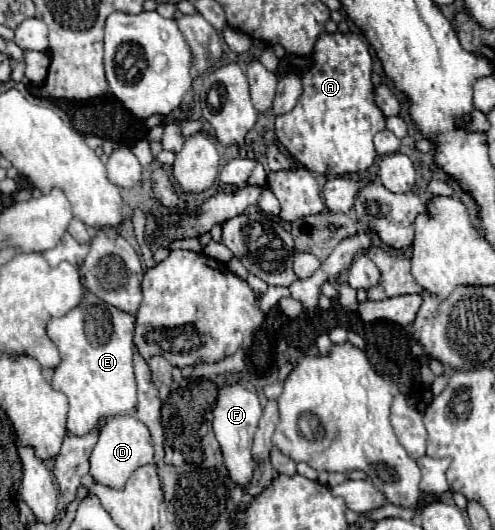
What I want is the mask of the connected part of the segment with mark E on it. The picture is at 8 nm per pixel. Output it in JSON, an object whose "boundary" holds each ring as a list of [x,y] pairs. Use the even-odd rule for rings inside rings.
{"boundary":[[[86,293],[82,305],[68,315],[52,319],[48,337],[60,349],[62,363],[54,369],[52,387],[62,391],[70,401],[66,429],[72,435],[88,435],[100,419],[128,415],[136,409],[136,379],[132,369],[134,317],[110,309],[92,293]]]}

